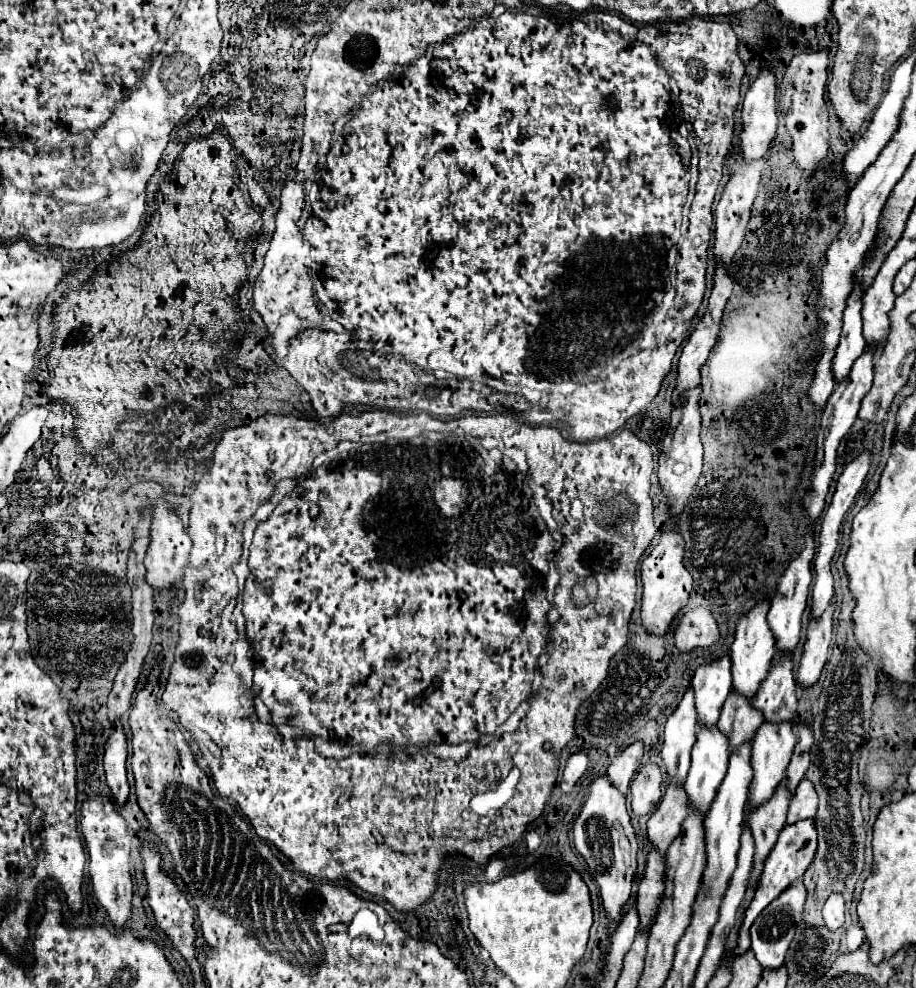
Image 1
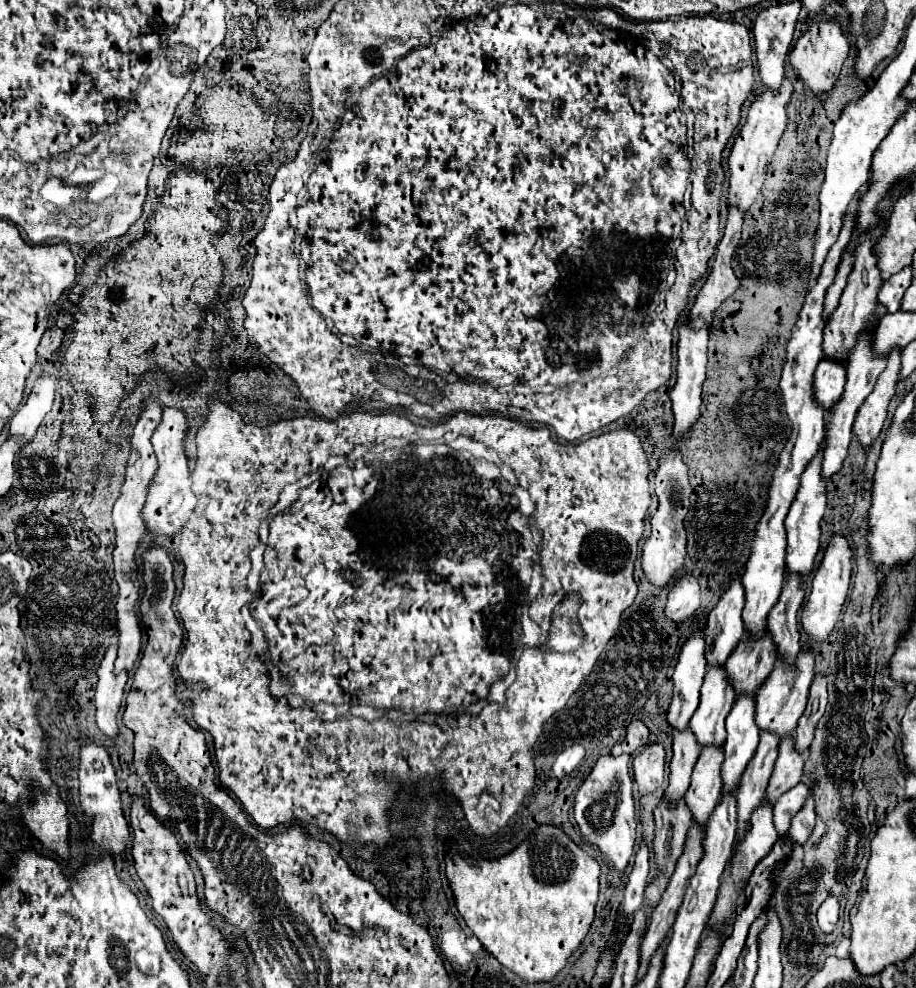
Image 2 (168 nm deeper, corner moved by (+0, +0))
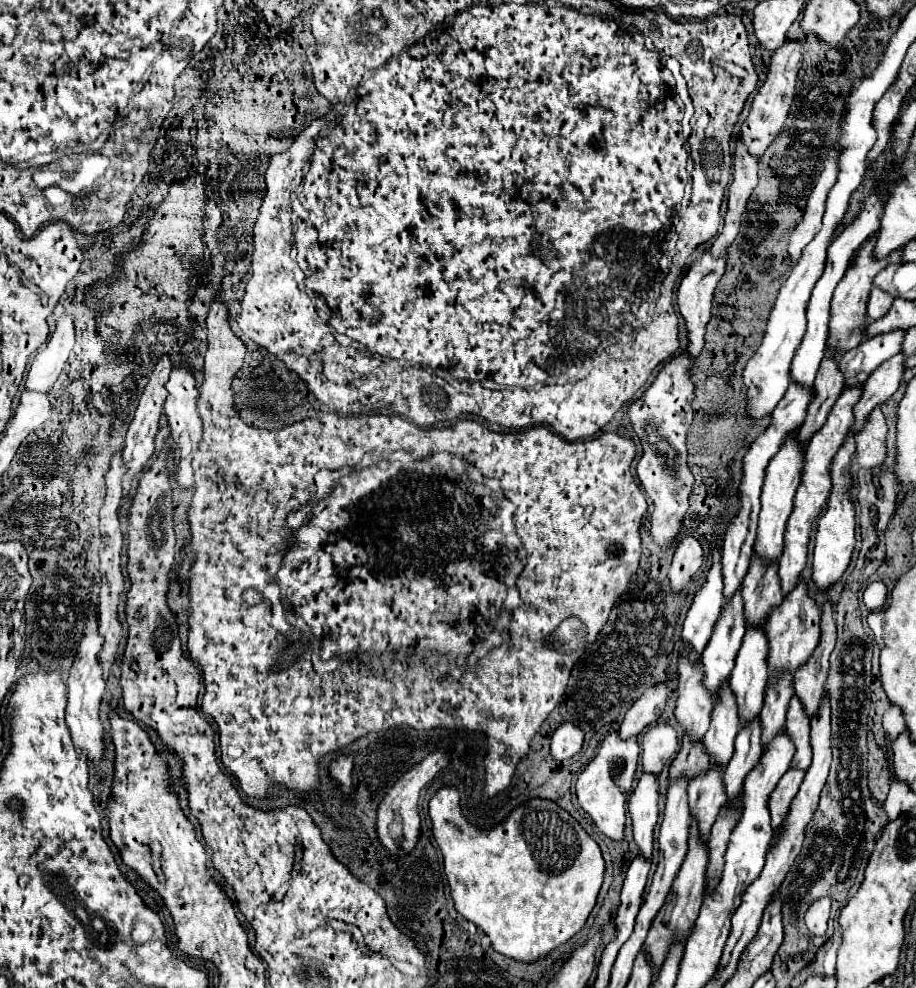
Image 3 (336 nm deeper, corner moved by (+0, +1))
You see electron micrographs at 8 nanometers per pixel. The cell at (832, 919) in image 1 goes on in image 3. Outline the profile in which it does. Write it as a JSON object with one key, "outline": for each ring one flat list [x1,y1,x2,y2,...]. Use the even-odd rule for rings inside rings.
{"outline":[[821,897,809,907,809,911,805,913,805,923,813,935,825,935,829,911,831,911,831,899,829,897]]}

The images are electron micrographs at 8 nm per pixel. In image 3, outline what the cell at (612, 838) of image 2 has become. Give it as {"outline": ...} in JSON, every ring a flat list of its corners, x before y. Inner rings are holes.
{"outline":[[611,733,603,739,597,757,585,767,577,779,577,801,581,809,593,819,593,825,607,835,609,839,623,843,625,839,625,819,627,819,627,801,633,791,633,775,639,761,639,743,637,737,621,741,617,733]]}

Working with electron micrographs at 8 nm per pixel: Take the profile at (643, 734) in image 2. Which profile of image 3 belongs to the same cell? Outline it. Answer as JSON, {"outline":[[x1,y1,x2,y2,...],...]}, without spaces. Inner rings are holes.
{"outline":[[657,685,649,691,645,691,633,703,633,707,625,713,625,719,623,719,621,729,619,729,619,737,629,739,635,735,641,735,643,729,651,727,661,717,663,707,665,707,665,699,667,699,667,687,665,685]]}

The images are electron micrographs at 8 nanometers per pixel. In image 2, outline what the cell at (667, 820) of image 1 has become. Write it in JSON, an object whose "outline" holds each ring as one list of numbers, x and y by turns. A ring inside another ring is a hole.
{"outline":[[673,730,673,758,669,764,671,774,669,774,669,788,667,788,667,796,671,798,671,802,675,802,687,792,697,758,699,758,699,750,693,732]]}

